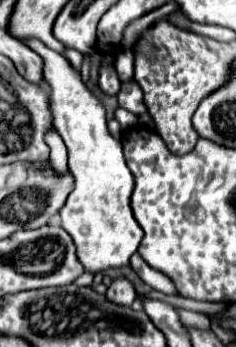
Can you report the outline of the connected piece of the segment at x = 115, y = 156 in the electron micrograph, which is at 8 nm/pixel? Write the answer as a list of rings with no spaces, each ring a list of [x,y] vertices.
[[[28,39],[26,45],[44,59],[44,79],[50,87],[54,127],[68,147],[68,165],[74,177],[74,191],[60,209],[62,229],[74,239],[78,259],[88,273],[126,267],[130,265],[130,257],[136,253],[144,231],[130,209],[134,177],[124,163],[122,143],[108,133],[102,103],[82,83],[66,57],[48,49],[38,39]]]

